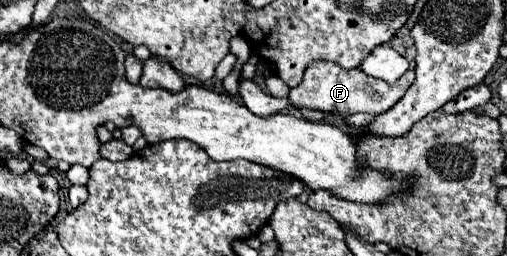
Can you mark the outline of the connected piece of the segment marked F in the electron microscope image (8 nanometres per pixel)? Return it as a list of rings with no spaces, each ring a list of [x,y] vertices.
[[[313,62],[305,70],[303,82],[299,86],[291,88],[289,100],[293,102],[295,108],[311,108],[311,110],[327,112],[327,114],[351,116],[351,114],[365,112],[365,114],[371,114],[371,116],[379,116],[379,114],[391,110],[403,98],[403,94],[413,84],[413,80],[415,80],[413,70],[407,70],[395,84],[389,84],[381,78],[367,76],[359,68],[345,70],[345,68],[341,68],[333,62]]]

